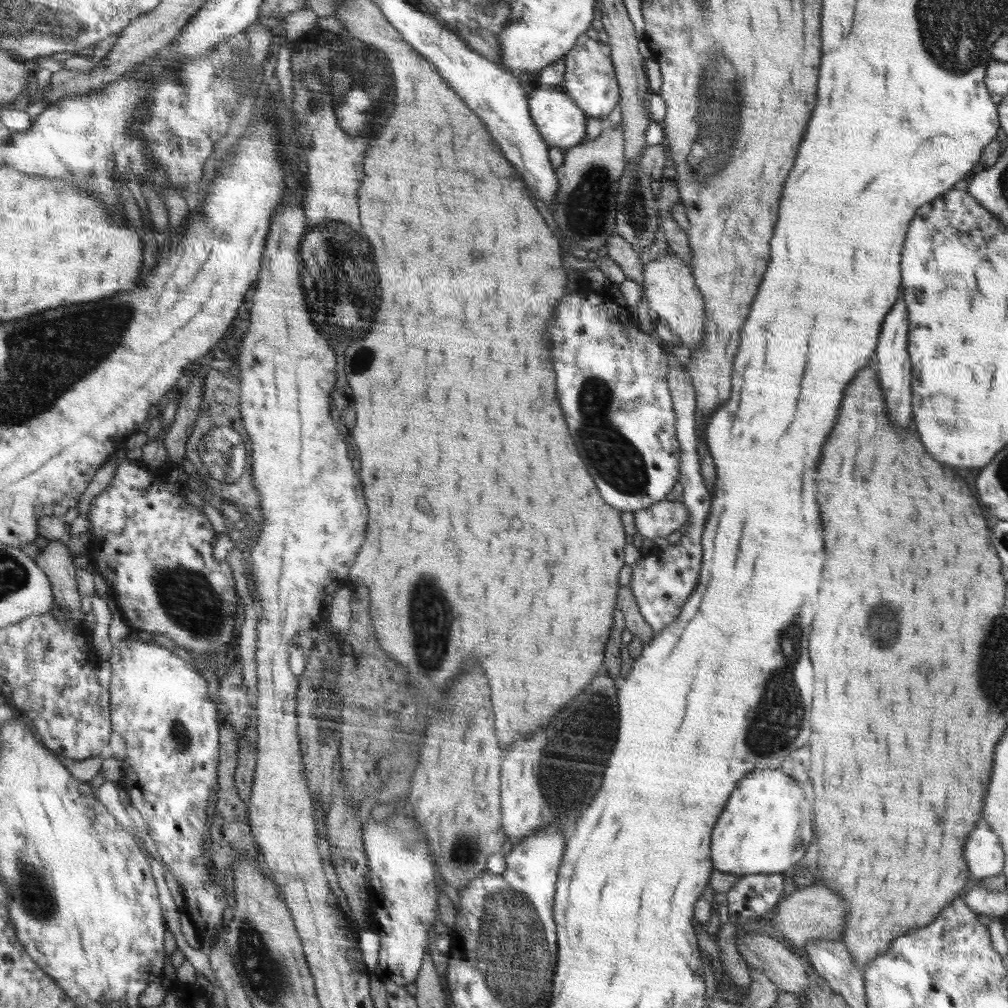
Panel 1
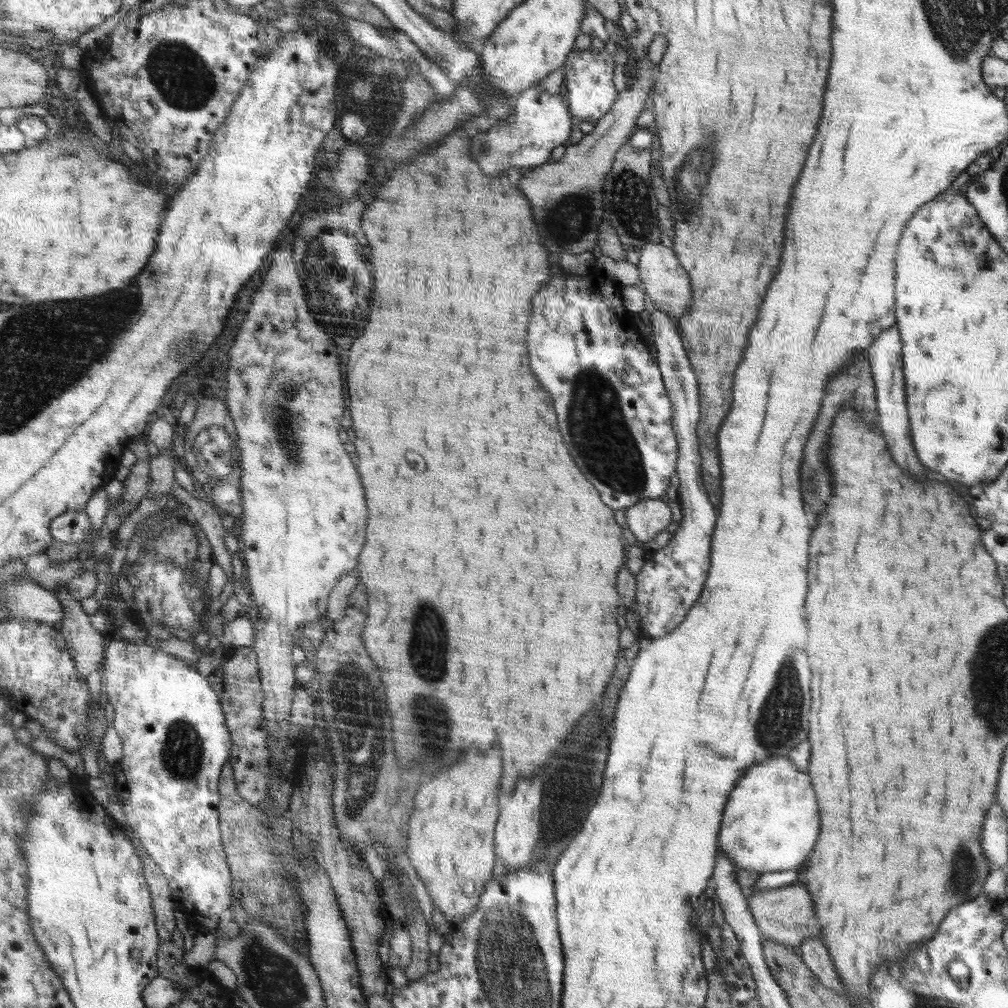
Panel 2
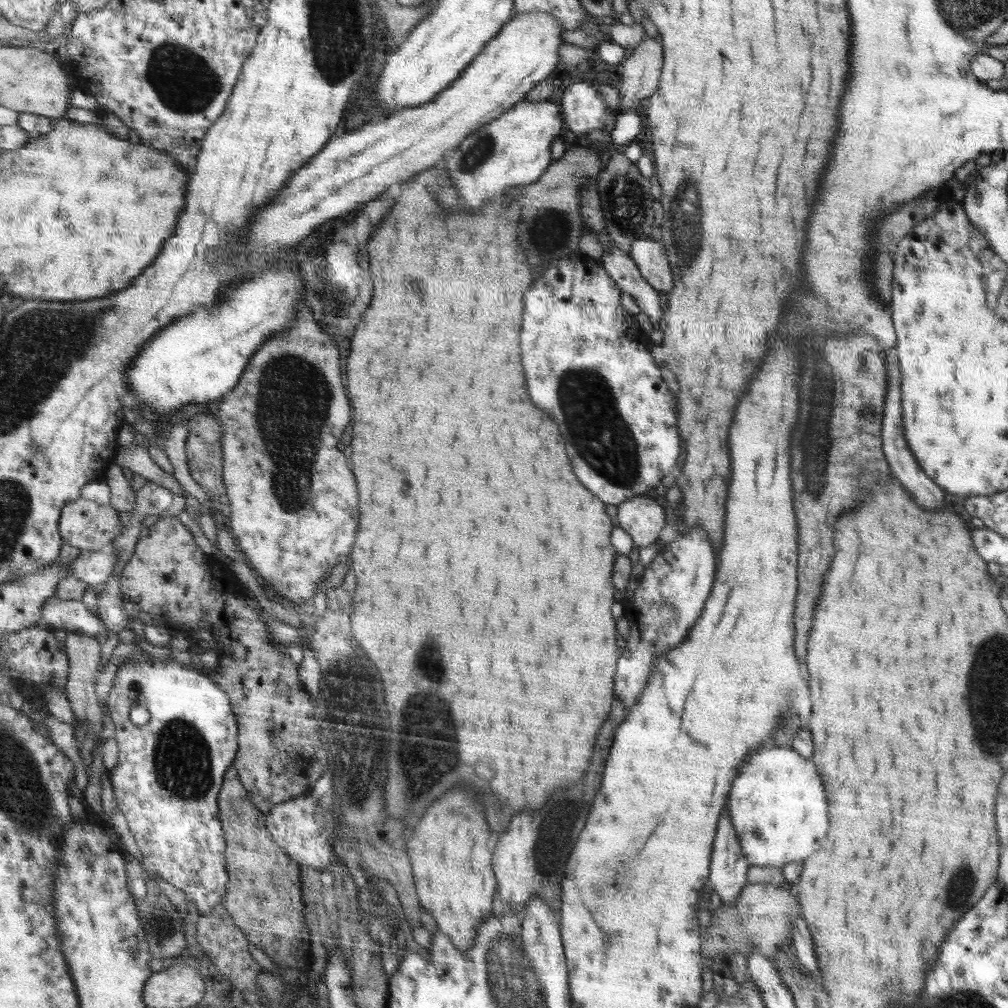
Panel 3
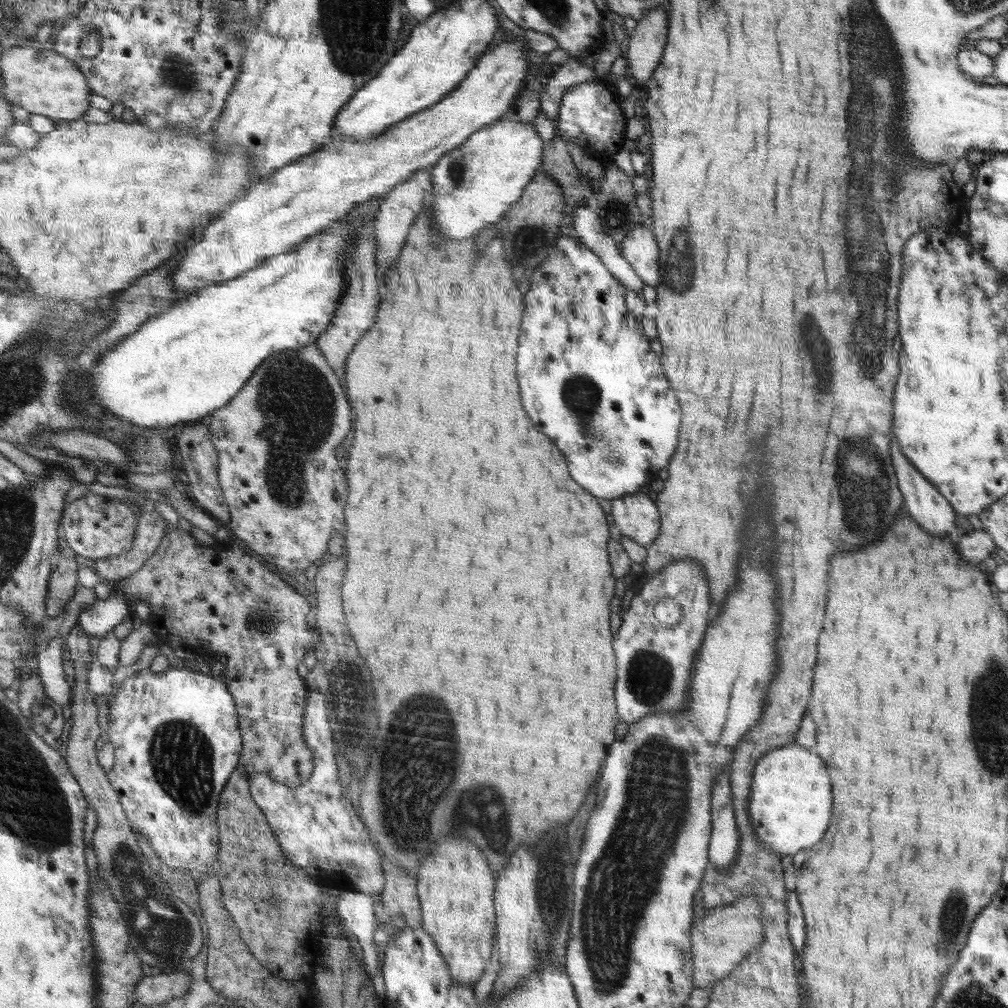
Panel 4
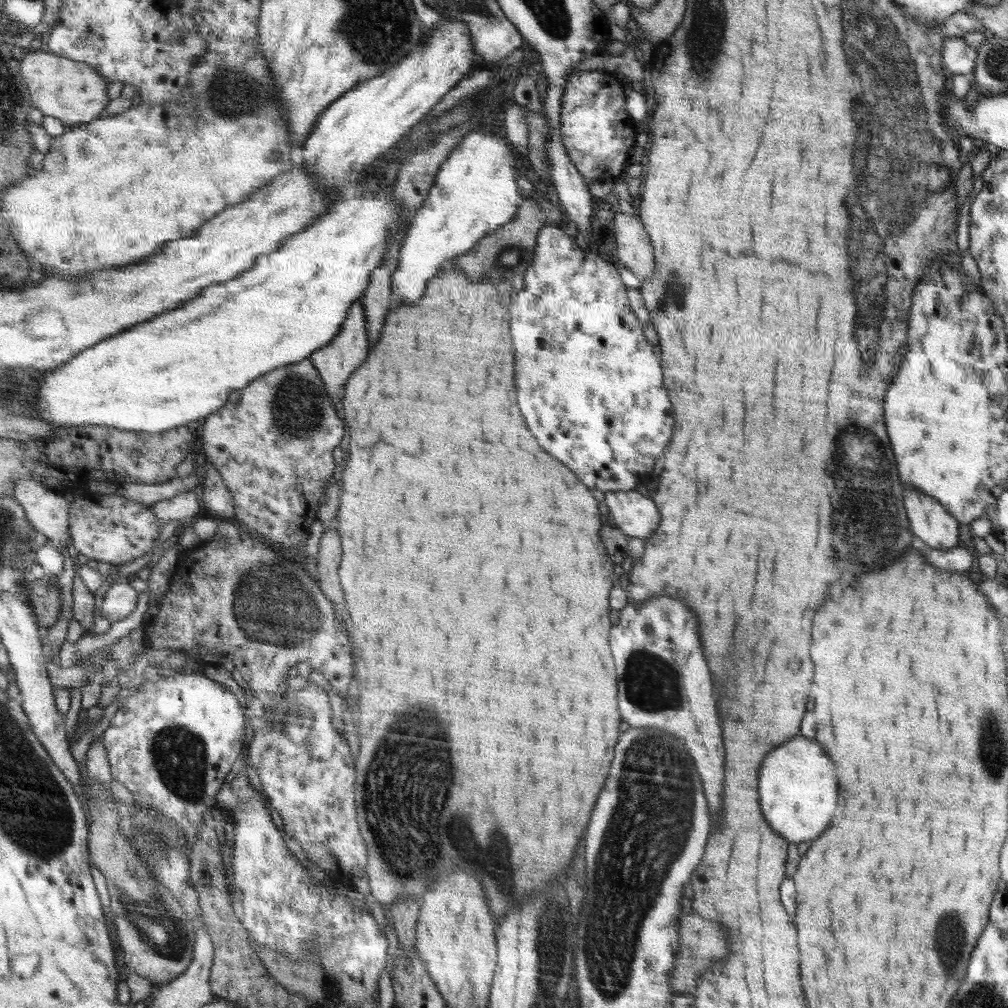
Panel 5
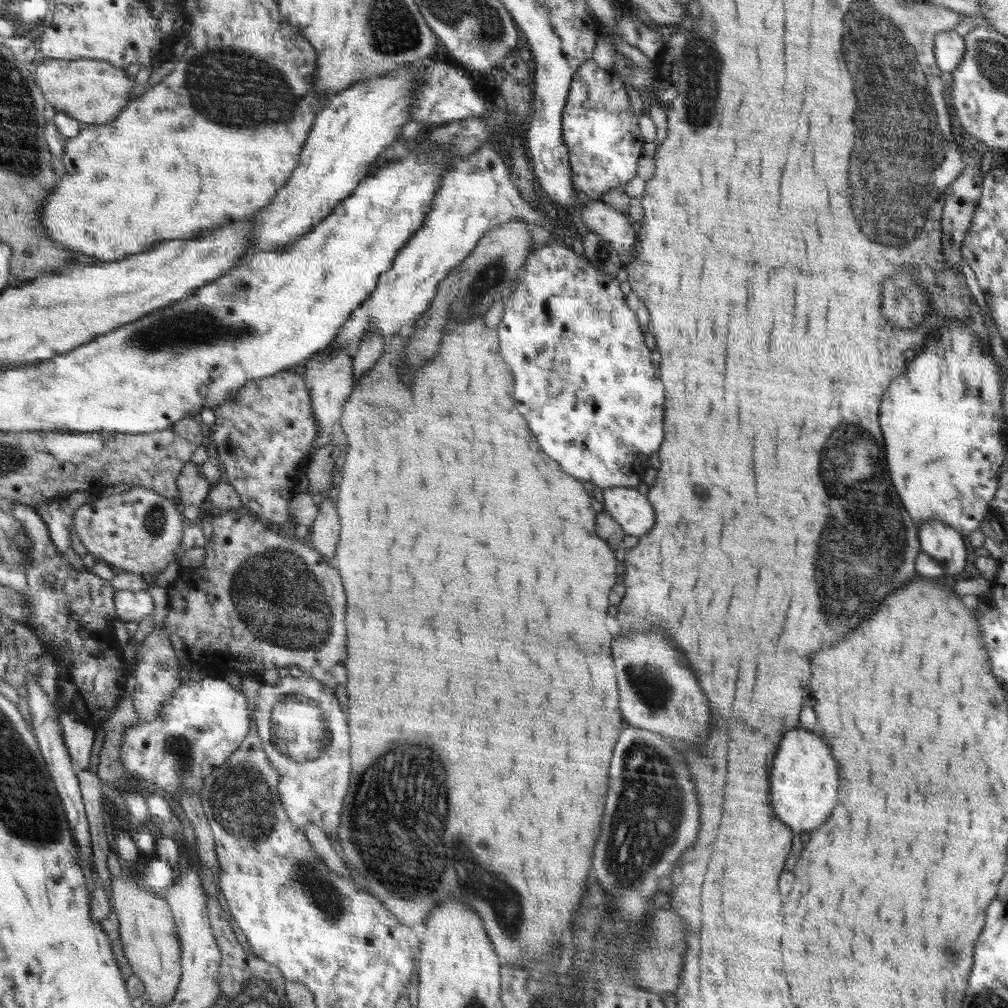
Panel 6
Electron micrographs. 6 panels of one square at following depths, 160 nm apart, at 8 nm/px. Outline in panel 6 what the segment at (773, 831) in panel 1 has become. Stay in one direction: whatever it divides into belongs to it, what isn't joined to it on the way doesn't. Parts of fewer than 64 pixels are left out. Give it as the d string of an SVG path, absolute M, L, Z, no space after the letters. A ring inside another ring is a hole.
M790 730L790 734L782 738L782 750L778 750L778 758L774 758L774 778L770 778L770 782L774 782L774 786L770 786L774 814L778 814L778 818L794 830L794 834L810 832L822 826L836 806L840 788L838 764L820 736L806 730Z

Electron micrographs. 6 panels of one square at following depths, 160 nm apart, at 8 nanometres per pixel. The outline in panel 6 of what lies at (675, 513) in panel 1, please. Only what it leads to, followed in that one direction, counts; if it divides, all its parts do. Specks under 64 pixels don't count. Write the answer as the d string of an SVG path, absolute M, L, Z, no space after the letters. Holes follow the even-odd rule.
M612 487L600 491L599 496L608 513L630 536L648 534L654 526L654 508L648 498L635 488Z

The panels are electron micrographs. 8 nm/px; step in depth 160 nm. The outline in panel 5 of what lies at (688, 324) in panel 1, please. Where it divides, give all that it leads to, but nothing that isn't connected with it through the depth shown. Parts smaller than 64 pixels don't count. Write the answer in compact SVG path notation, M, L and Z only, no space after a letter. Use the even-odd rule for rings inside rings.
M615 213L615 243L620 265L626 266L640 280L654 272L654 250L640 218Z

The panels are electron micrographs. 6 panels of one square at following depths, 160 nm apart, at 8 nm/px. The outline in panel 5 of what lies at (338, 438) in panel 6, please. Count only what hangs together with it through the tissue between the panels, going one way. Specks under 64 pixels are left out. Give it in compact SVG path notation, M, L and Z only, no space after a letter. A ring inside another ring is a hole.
M358 299L348 309L346 320L337 336L328 345L318 349L309 357L325 382L330 401L340 403L345 394L345 386L350 386L350 378L354 378L354 371L358 370L362 360L366 358L366 354L368 354L367 320L362 301Z

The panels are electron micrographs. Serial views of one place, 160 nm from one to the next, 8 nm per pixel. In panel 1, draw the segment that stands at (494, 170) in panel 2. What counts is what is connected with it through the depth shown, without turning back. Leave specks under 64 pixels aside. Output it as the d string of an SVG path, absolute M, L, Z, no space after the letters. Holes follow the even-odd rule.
M544 86L534 89L530 92L529 107L530 115L534 119L534 126L537 126L538 134L542 135L542 140L546 144L568 150L581 146L584 140L588 140L584 134L584 130L586 130L584 111L566 91Z

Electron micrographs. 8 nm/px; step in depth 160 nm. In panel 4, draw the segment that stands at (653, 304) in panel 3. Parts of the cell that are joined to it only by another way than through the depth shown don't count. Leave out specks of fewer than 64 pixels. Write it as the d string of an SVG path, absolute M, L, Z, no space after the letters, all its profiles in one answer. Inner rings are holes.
M587 202L576 208L571 217L576 237L581 244L605 263L613 277L617 278L617 282L630 287L632 292L641 294L645 283L633 269L631 262L622 256L614 239L603 231L599 216L590 209Z

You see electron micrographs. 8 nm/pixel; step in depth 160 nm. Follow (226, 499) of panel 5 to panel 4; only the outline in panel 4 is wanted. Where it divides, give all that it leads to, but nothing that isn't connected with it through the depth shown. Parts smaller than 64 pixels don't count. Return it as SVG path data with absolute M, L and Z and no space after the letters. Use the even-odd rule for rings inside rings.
M192 426L192 428L186 428L184 432L180 432L180 435L176 435L176 437L179 457L182 458L180 468L188 476L187 484L190 485L194 495L194 502L218 520L221 525L227 525L230 513L217 477L218 451L212 444L208 428L206 426Z

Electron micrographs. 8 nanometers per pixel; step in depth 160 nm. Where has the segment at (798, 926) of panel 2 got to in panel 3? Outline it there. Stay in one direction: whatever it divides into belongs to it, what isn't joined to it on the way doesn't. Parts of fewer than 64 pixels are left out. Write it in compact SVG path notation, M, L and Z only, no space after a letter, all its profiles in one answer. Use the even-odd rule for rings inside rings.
M747 884L735 904L722 904L712 913L712 920L702 935L702 938L706 938L706 941L702 941L703 957L707 960L703 964L712 966L716 957L729 959L735 952L747 958L747 954L754 949L758 949L767 958L772 957L791 942L792 928L799 914L800 902L789 886Z

